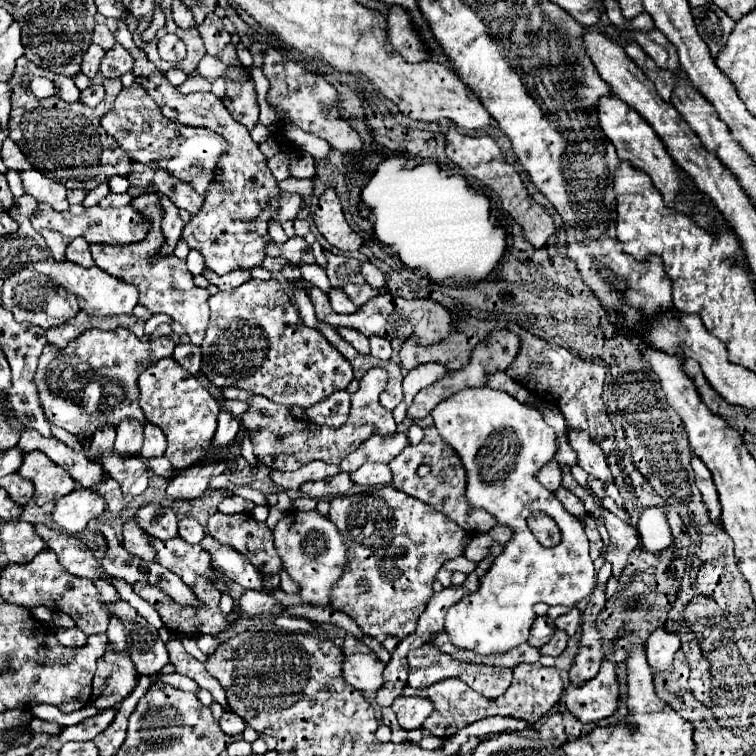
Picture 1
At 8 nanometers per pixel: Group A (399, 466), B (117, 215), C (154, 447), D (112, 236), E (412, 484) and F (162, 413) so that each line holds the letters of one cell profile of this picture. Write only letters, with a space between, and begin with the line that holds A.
A E
B D
C
F

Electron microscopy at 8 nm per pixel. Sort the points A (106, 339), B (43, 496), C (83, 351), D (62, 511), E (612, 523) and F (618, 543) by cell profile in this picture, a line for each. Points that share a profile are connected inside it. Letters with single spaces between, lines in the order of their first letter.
A C
B
D
E F

